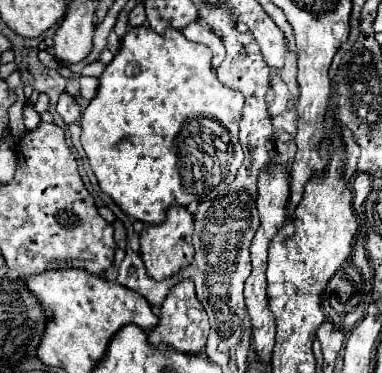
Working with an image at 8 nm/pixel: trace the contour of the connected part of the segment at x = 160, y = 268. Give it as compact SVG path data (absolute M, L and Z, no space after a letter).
M170 206L166 210L166 220L162 224L146 226L146 232L140 234L140 256L152 278L156 278L156 280L168 278L192 262L192 258L194 258L192 232L194 232L194 218L182 206Z

